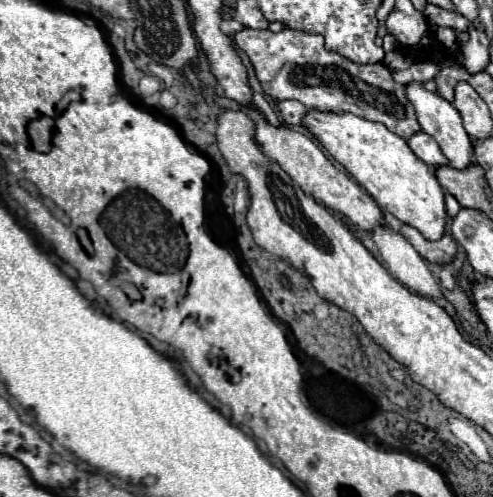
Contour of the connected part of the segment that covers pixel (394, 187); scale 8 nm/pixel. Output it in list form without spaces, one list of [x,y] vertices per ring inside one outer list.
[[[313,110],[305,116],[303,124],[329,150],[329,154],[375,198],[383,212],[389,212],[403,224],[417,228],[427,240],[443,238],[447,222],[443,200],[445,192],[435,172],[413,154],[403,138],[379,122],[369,122],[353,114],[325,114]]]

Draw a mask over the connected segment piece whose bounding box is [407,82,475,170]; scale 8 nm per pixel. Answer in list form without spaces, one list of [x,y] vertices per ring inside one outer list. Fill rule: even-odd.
[[[409,82],[407,84],[407,98],[415,106],[417,120],[421,124],[421,130],[427,132],[429,136],[433,136],[437,140],[437,144],[441,146],[443,154],[449,158],[451,166],[453,168],[459,168],[459,170],[471,166],[475,162],[475,158],[473,158],[473,154],[475,154],[473,152],[473,140],[469,138],[469,134],[463,128],[463,120],[461,120],[459,110],[451,102],[443,100],[439,94],[427,92],[421,82]]]

